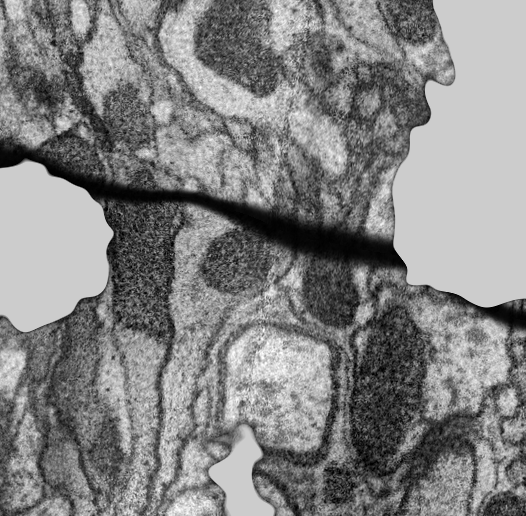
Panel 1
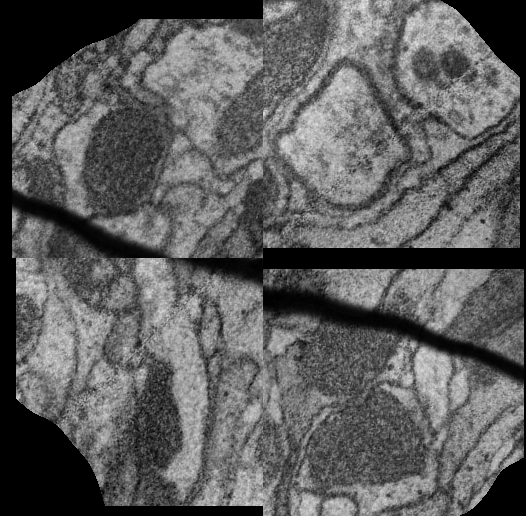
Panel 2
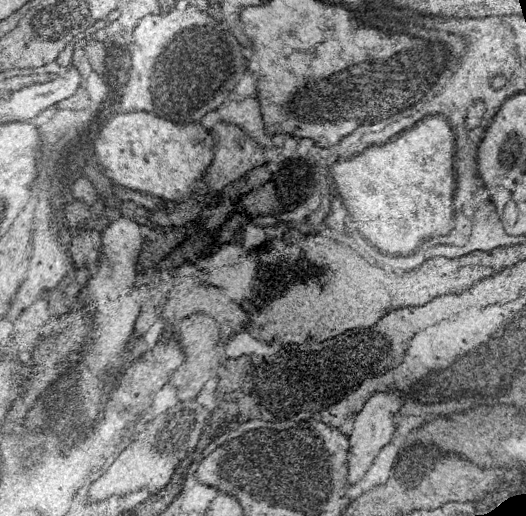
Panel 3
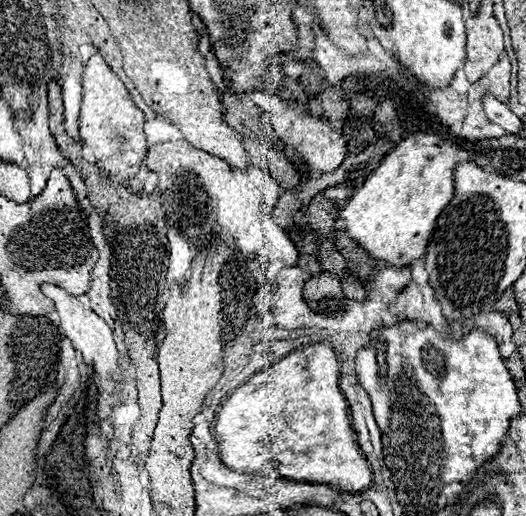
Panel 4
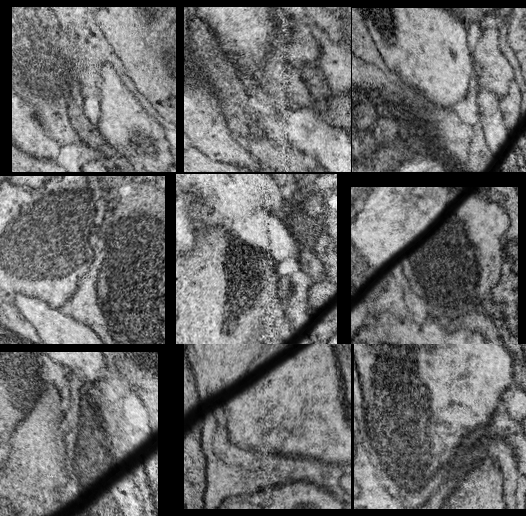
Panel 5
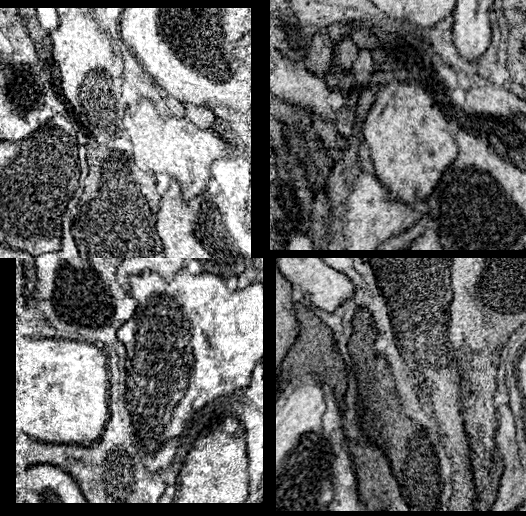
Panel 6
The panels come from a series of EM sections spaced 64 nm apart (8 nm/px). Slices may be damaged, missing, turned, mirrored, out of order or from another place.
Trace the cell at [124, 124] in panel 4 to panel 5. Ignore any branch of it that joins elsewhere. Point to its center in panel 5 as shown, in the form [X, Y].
[129, 128]

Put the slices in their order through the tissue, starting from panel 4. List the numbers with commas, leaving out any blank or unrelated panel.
4, 5, 3, 2, 1, 6

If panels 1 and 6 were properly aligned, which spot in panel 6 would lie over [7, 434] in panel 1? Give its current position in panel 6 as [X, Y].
[318, 480]

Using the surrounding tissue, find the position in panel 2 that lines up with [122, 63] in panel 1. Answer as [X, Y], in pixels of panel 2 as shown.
[238, 495]

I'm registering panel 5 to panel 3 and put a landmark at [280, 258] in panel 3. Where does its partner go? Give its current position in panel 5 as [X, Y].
[259, 276]

